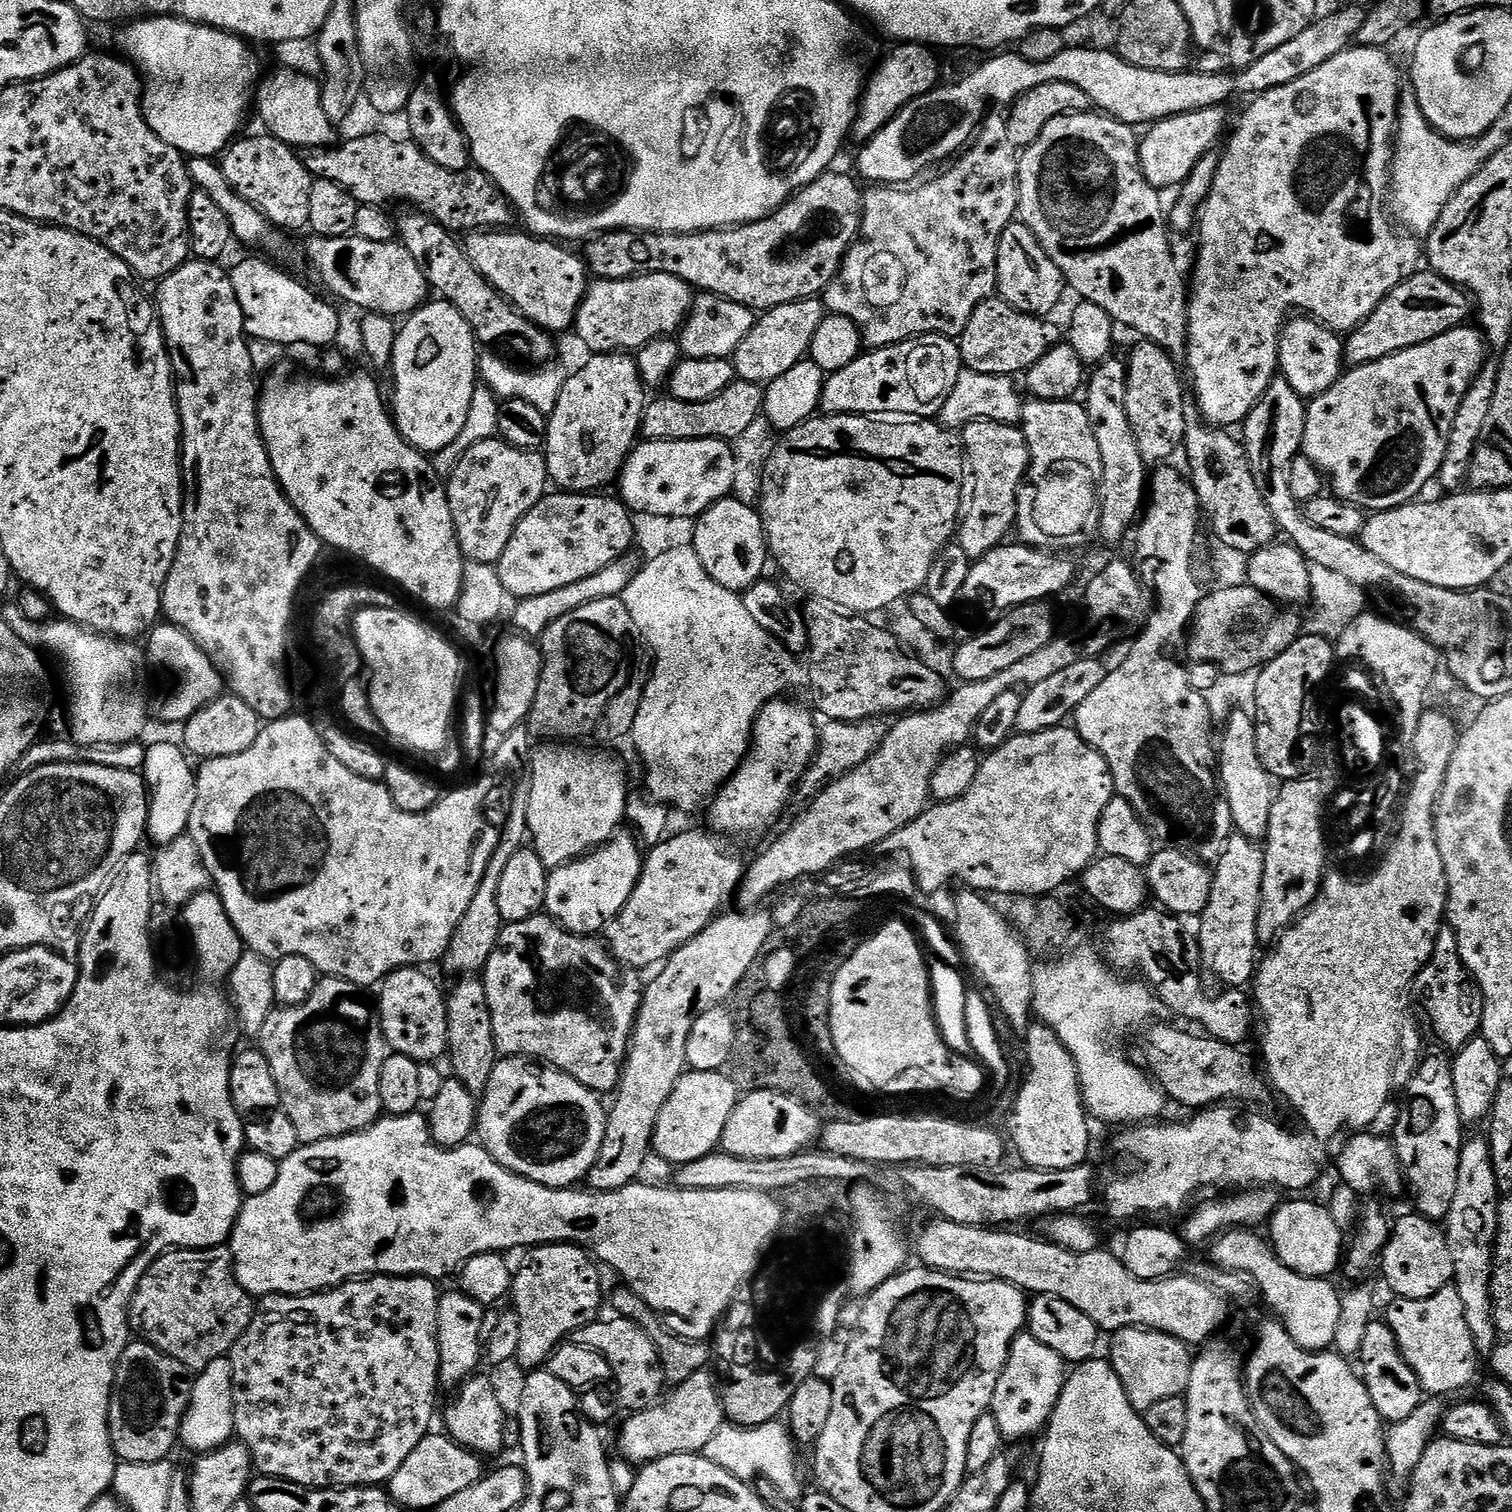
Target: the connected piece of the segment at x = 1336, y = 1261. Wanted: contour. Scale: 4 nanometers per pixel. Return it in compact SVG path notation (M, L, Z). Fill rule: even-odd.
M1292 1198L1289 1204L1281 1203L1271 1213L1272 1240L1270 1247L1276 1256L1290 1270L1303 1276L1331 1277L1336 1267L1341 1267L1342 1257L1346 1252L1346 1232L1334 1222L1329 1209L1322 1203L1315 1204L1312 1200Z

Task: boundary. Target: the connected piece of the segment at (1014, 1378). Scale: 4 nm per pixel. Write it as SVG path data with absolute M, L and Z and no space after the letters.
M1027 1334L1017 1336L1012 1343L1012 1352L1008 1355L1006 1366L998 1378L998 1386L994 1390L990 1409L990 1415L998 1422L998 1430L1002 1430L1005 1441L1024 1440L1027 1436L1034 1435L1035 1432L1040 1434L1047 1429L1048 1419L1052 1417L1052 1411L1056 1409L1056 1403L1064 1389L1065 1379L1064 1359L1058 1354L1054 1354L1054 1350L1050 1350L1050 1346L1042 1346L1042 1342L1038 1342L1038 1338Z

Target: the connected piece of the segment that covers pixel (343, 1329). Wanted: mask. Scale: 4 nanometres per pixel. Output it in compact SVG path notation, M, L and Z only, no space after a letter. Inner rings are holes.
M369 1276L358 1280L348 1280L345 1284L339 1284L337 1288L329 1288L322 1292L310 1292L306 1296L265 1296L255 1305L252 1313L250 1326L238 1338L238 1342L233 1346L232 1351L228 1353L227 1358L230 1362L232 1371L232 1401L234 1402L234 1433L235 1439L241 1444L245 1444L252 1455L252 1462L255 1471L261 1476L273 1476L286 1482L294 1482L298 1486L307 1488L366 1488L369 1486L387 1485L389 1478L400 1469L402 1462L410 1458L414 1446L422 1442L424 1437L429 1435L432 1424L432 1415L436 1412L436 1388L440 1384L440 1347L438 1346L438 1306L442 1295L437 1281L428 1280L425 1276Z

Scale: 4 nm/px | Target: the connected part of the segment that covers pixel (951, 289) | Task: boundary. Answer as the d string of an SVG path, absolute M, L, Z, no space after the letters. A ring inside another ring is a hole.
M1000 130L1000 132L984 131L977 131L967 149L959 153L943 169L945 172L941 176L936 176L933 180L925 179L920 182L925 182L925 184L917 183L915 186L872 186L863 193L864 212L860 216L860 236L862 238L857 239L856 243L849 248L844 263L840 265L839 272L836 273L836 277L828 283L828 287L822 293L822 303L831 315L845 316L859 326L860 338L865 349L888 348L892 344L900 344L904 340L915 340L925 336L959 338L966 330L966 322L970 322L970 314L974 314L974 310L978 310L978 306L983 300L991 300L997 295L998 242L1007 230L1008 225L1013 223L1018 216L1016 211L1016 203L1018 202L1018 149L1010 142L1010 134L1007 130Z

